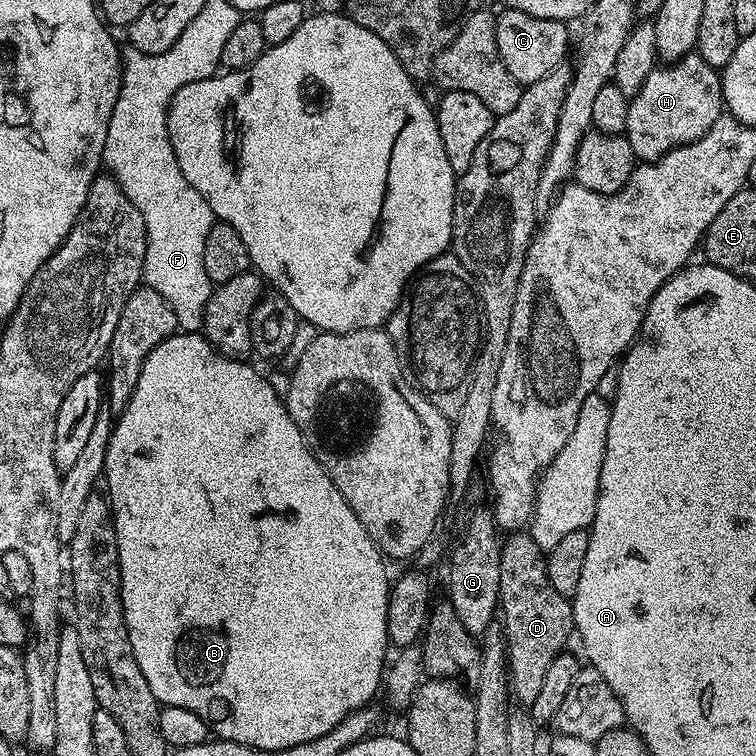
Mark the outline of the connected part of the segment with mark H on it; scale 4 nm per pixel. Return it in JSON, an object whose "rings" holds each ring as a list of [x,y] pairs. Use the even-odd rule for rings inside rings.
{"rings":[[[693,50],[680,60],[653,68],[650,78],[642,82],[642,90],[628,101],[623,135],[627,136],[637,161],[655,162],[670,150],[702,138],[724,111],[721,73]]]}

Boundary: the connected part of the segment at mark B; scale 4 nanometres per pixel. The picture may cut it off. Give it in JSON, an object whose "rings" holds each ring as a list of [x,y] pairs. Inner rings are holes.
{"rings":[[[180,332],[180,333],[179,333],[179,334],[177,334],[177,335],[175,335],[175,336],[168,336],[168,337],[166,337],[166,338],[165,338],[165,340],[164,340],[164,341],[162,341],[162,342],[161,342],[161,343],[160,343],[160,345],[158,345],[158,346],[157,346],[157,347],[156,347],[156,348],[155,348],[155,350],[154,350],[154,351],[152,351],[152,353],[150,353],[150,355],[148,355],[148,357],[147,357],[147,358],[146,358],[146,362],[145,362],[145,363],[144,363],[144,365],[143,365],[143,366],[142,366],[142,374],[138,374],[138,386],[134,386],[134,394],[130,394],[130,402],[129,402],[129,403],[128,403],[128,405],[126,405],[126,407],[125,407],[125,408],[123,408],[123,410],[122,410],[122,411],[121,411],[121,412],[120,412],[120,413],[119,413],[119,415],[117,415],[117,416],[116,416],[116,417],[115,417],[115,420],[114,420],[114,423],[113,423],[113,425],[112,425],[112,433],[111,433],[111,434],[110,434],[110,442],[109,442],[109,443],[108,443],[108,449],[107,449],[107,450],[106,450],[106,460],[105,460],[105,462],[104,462],[104,475],[103,475],[103,479],[104,479],[104,480],[105,480],[105,481],[107,481],[107,480],[108,480],[108,492],[107,492],[107,491],[106,491],[106,496],[107,496],[107,499],[108,499],[108,500],[109,500],[109,501],[110,501],[110,507],[111,507],[111,510],[112,510],[112,515],[113,515],[113,517],[114,517],[114,523],[115,523],[115,526],[116,526],[116,541],[117,541],[117,542],[118,542],[118,558],[119,558],[119,559],[120,559],[120,593],[121,593],[121,594],[122,594],[122,610],[123,610],[123,611],[124,611],[124,617],[125,617],[125,618],[126,618],[126,630],[127,630],[127,631],[128,631],[128,633],[129,633],[129,634],[130,634],[130,646],[131,646],[131,647],[132,647],[132,649],[133,649],[133,650],[134,650],[134,658],[135,658],[135,659],[136,659],[136,661],[137,661],[137,662],[138,662],[138,670],[142,670],[142,674],[143,674],[143,675],[144,675],[144,677],[145,677],[145,678],[146,678],[146,682],[147,682],[147,683],[148,683],[148,685],[149,685],[149,686],[150,686],[150,690],[154,690],[154,698],[155,698],[155,699],[156,699],[156,700],[158,700],[158,701],[160,701],[160,703],[161,703],[161,705],[164,705],[164,706],[182,706],[182,707],[183,707],[183,708],[185,708],[185,709],[186,709],[186,710],[190,710],[190,711],[191,711],[191,712],[193,712],[193,713],[194,713],[194,714],[198,714],[198,718],[202,718],[202,722],[206,722],[206,726],[207,726],[207,727],[208,727],[208,731],[209,731],[209,733],[211,733],[211,735],[212,735],[212,736],[213,736],[213,737],[216,737],[216,738],[219,738],[219,739],[222,739],[222,740],[233,740],[233,741],[234,741],[234,742],[238,742],[238,743],[239,743],[239,744],[245,744],[245,745],[246,745],[246,746],[254,746],[254,747],[255,747],[255,748],[257,748],[257,749],[258,749],[258,750],[286,750],[286,749],[287,749],[287,748],[289,748],[289,747],[290,747],[290,746],[298,746],[298,745],[299,745],[299,744],[301,744],[301,743],[302,743],[302,742],[310,742],[310,741],[311,741],[311,740],[313,740],[313,739],[314,739],[314,738],[322,738],[322,734],[330,734],[330,730],[334,730],[334,726],[338,726],[338,724],[339,724],[339,723],[340,723],[340,722],[342,722],[342,720],[343,720],[343,719],[344,719],[344,718],[346,718],[346,717],[347,717],[347,716],[348,716],[348,715],[349,715],[349,714],[350,714],[350,713],[351,713],[351,712],[356,712],[356,711],[357,711],[357,710],[358,710],[358,709],[359,709],[359,708],[367,708],[367,707],[369,707],[369,705],[371,705],[371,704],[372,704],[372,703],[373,703],[373,701],[372,701],[372,699],[374,699],[374,698],[375,698],[375,696],[376,696],[376,691],[377,691],[377,692],[378,692],[378,693],[379,693],[379,692],[380,692],[380,691],[381,691],[381,688],[382,688],[382,681],[383,681],[383,679],[384,679],[384,677],[385,677],[385,675],[386,675],[386,659],[385,659],[385,660],[384,660],[384,655],[386,655],[386,654],[387,654],[387,652],[388,652],[388,648],[389,648],[389,649],[390,649],[390,641],[389,641],[389,639],[388,639],[388,631],[387,631],[387,630],[386,630],[386,614],[387,614],[387,613],[388,613],[388,590],[389,590],[389,587],[390,587],[390,575],[389,575],[389,576],[388,576],[388,572],[387,572],[387,570],[386,570],[386,569],[384,569],[384,563],[386,563],[386,560],[385,560],[385,557],[384,557],[384,556],[383,556],[383,555],[382,555],[382,553],[381,553],[381,551],[380,551],[380,549],[379,549],[379,548],[377,548],[377,547],[376,547],[376,543],[374,543],[374,541],[372,541],[372,539],[371,539],[371,538],[370,538],[370,534],[369,534],[369,533],[368,533],[368,531],[367,531],[367,530],[366,530],[366,526],[362,526],[362,522],[358,522],[358,518],[357,518],[357,517],[356,517],[356,515],[355,515],[355,514],[354,514],[354,510],[350,510],[350,509],[349,509],[349,508],[348,508],[348,503],[347,503],[347,502],[346,502],[346,498],[342,498],[342,494],[338,494],[338,486],[334,486],[334,482],[333,482],[333,481],[332,481],[332,479],[331,479],[331,478],[330,478],[330,474],[326,474],[326,470],[325,470],[325,469],[324,469],[324,468],[323,468],[323,466],[321,466],[321,464],[320,464],[320,463],[319,463],[319,462],[318,462],[318,458],[317,458],[317,457],[316,457],[316,456],[315,456],[315,455],[314,455],[314,453],[313,453],[313,452],[312,452],[312,451],[311,451],[311,450],[309,450],[309,448],[308,448],[308,445],[307,445],[307,444],[305,444],[305,442],[304,442],[304,435],[303,435],[303,434],[301,434],[301,433],[300,433],[300,431],[299,431],[299,430],[298,430],[298,426],[297,426],[297,425],[296,425],[296,423],[295,423],[295,422],[294,422],[294,418],[290,418],[290,414],[289,414],[289,413],[288,413],[288,405],[287,405],[287,403],[285,403],[285,401],[284,401],[284,400],[283,400],[283,399],[282,399],[282,396],[281,396],[281,393],[280,393],[280,396],[279,396],[279,394],[278,394],[278,393],[276,393],[276,388],[275,388],[275,386],[274,386],[274,385],[272,385],[272,384],[271,384],[271,382],[270,382],[270,381],[268,381],[268,380],[267,380],[267,378],[266,378],[266,377],[264,377],[264,376],[259,376],[259,374],[258,374],[258,373],[256,373],[256,372],[255,372],[255,370],[254,370],[254,369],[252,369],[252,368],[251,368],[251,366],[250,366],[250,365],[248,365],[248,362],[245,362],[245,361],[244,361],[244,360],[232,360],[232,359],[230,359],[230,358],[229,358],[229,357],[228,357],[228,356],[224,356],[224,355],[223,355],[223,354],[221,354],[221,352],[218,352],[218,351],[216,351],[216,349],[215,349],[215,348],[213,348],[213,347],[212,347],[212,343],[210,343],[210,341],[209,341],[209,340],[205,340],[205,339],[204,339],[204,337],[203,337],[203,335],[200,335],[200,334],[197,334],[197,333],[194,333],[194,332]]]}

